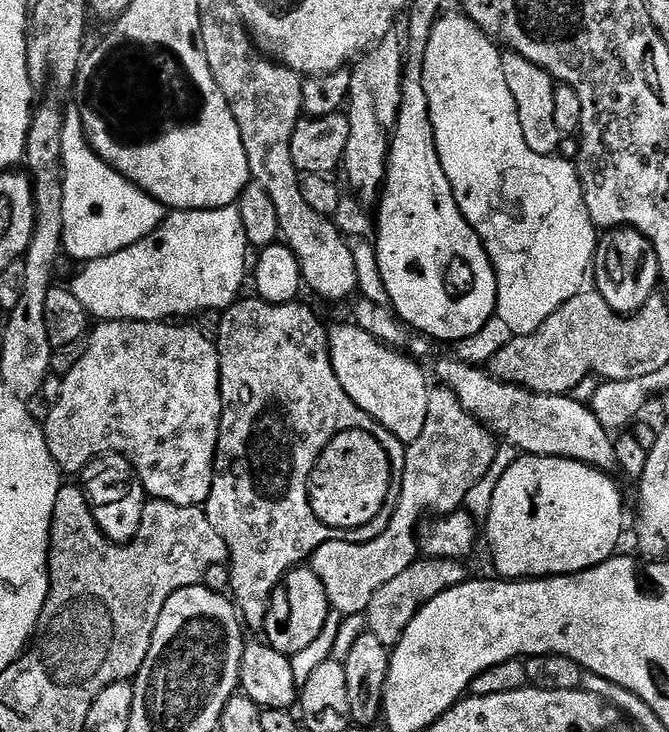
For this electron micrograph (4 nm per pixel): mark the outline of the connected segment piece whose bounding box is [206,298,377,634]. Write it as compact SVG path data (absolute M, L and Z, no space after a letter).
M259 298L252 300L237 299L231 308L227 309L219 317L220 337L215 337L214 343L220 351L220 393L224 403L224 413L220 419L220 433L218 434L218 446L216 447L216 461L212 467L212 489L208 495L206 511L210 518L210 526L222 534L226 542L228 559L226 561L230 574L230 599L236 605L237 612L245 629L253 628L257 634L263 633L264 623L268 617L268 604L272 600L272 592L280 585L289 570L303 565L311 557L312 553L331 540L346 540L353 535L349 527L326 526L314 514L310 500L310 477L314 475L318 462L325 454L325 449L335 443L335 438L341 434L350 434L351 431L362 430L372 432L377 427L374 418L370 418L357 404L352 401L350 394L342 390L342 382L338 382L338 374L334 374L334 366L330 362L330 350L328 349L328 334L326 324L323 324L306 305L301 302L290 304L271 304Z

